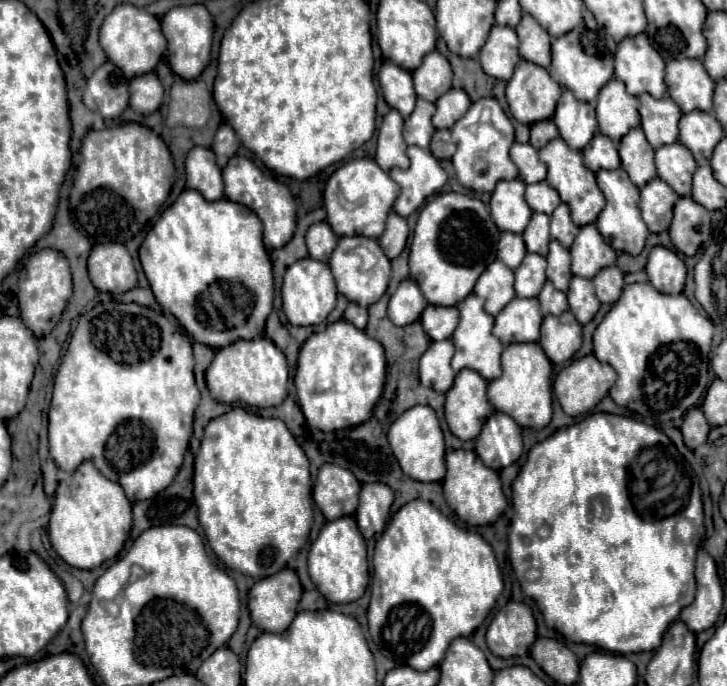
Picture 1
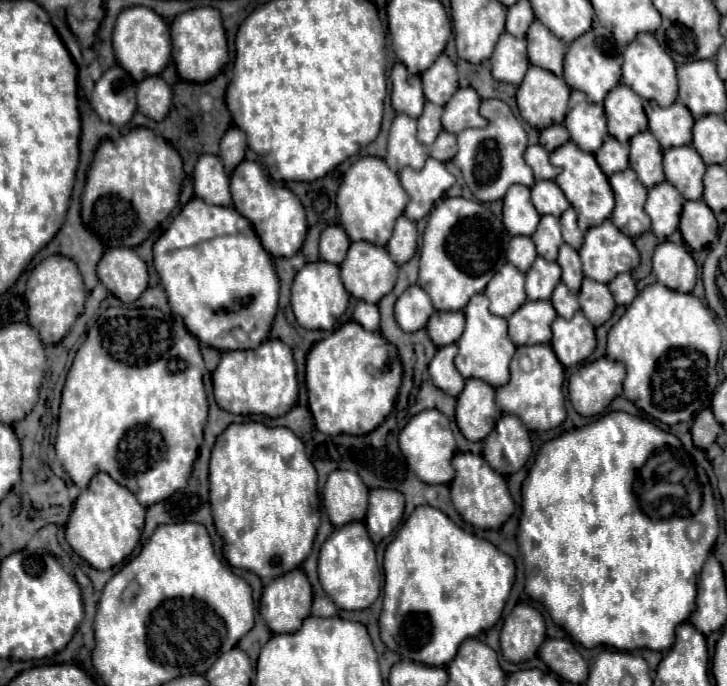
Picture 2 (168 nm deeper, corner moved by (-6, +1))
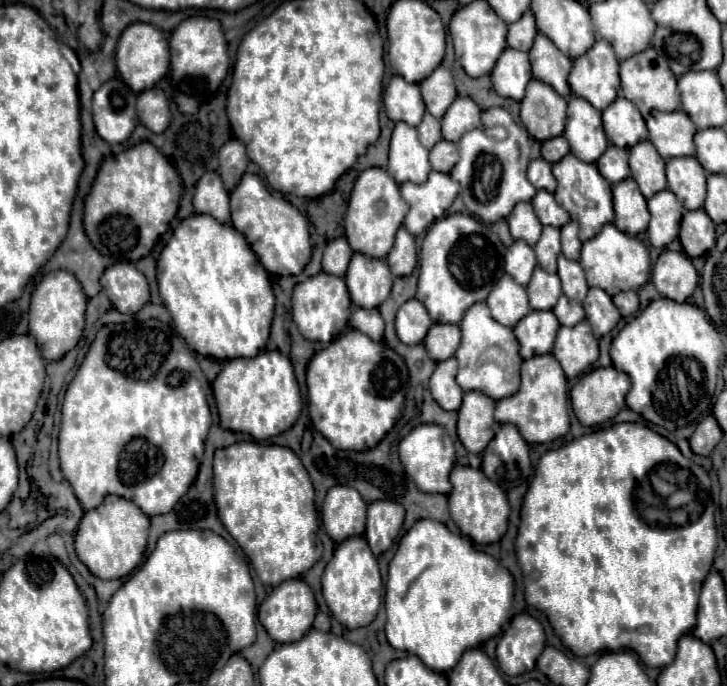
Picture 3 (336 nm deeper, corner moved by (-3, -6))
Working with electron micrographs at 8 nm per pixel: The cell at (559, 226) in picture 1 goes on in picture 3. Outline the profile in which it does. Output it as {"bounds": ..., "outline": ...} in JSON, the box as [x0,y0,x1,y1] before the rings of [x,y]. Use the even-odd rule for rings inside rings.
{"bounds":[561,222,581,260],"outline":[[[567,222],[563,228],[561,228],[561,248],[563,248],[563,254],[569,258],[569,260],[579,260],[579,252],[581,252],[581,240],[577,236],[579,232],[579,226],[577,222]]]}

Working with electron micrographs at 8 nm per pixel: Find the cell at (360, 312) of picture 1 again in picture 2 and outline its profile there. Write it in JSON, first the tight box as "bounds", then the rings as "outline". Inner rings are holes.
{"bounds":[352,303,380,331],"outline":[[[358,303],[354,313],[352,313],[354,321],[358,321],[366,331],[378,331],[378,323],[380,323],[380,313],[376,305],[370,303]]]}

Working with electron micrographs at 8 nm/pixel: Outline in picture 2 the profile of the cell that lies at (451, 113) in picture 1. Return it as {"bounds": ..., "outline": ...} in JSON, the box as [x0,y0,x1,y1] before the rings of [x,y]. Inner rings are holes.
{"bounds":[442,87,484,135],"outline":[[[472,87],[458,89],[452,99],[444,105],[442,127],[454,135],[468,127],[484,127],[484,119],[480,119],[478,107],[480,97]]]}

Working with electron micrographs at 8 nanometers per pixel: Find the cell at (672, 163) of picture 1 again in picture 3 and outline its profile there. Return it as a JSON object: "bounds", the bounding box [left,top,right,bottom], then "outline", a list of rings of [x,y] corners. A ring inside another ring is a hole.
{"bounds":[667,158,707,210],"outline":[[[671,158],[667,160],[669,190],[679,198],[687,210],[699,210],[705,202],[707,172],[701,170],[697,158]]]}

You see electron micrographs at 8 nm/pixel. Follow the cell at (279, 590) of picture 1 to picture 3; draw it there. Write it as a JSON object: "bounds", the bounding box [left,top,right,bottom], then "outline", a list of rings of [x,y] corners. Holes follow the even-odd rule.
{"bounds":[259,578,317,644],"outline":[[[301,578],[281,582],[277,588],[273,588],[273,592],[259,606],[259,622],[265,626],[269,636],[281,644],[301,640],[311,630],[315,614],[317,614],[315,596],[313,596],[311,588],[307,586],[307,582],[303,582]]]}

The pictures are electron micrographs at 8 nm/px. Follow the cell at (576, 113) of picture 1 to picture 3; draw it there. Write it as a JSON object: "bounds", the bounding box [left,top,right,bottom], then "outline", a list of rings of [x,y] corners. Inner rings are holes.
{"bounds":[563,96,607,162],"outline":[[[579,96],[569,98],[563,136],[567,138],[571,152],[577,154],[577,158],[583,162],[597,162],[597,158],[607,150],[601,112]]]}

